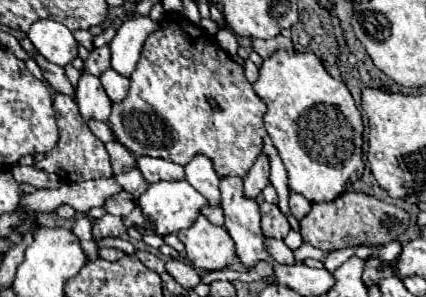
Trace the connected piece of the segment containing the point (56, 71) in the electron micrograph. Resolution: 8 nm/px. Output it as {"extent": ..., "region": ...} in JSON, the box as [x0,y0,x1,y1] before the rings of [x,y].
{"extent":[20,38,74,96],"region":[[[22,38],[20,44],[22,44],[22,48],[28,52],[28,56],[40,66],[40,70],[42,70],[42,74],[44,74],[44,80],[46,80],[56,92],[62,92],[62,94],[74,96],[74,88],[72,88],[72,84],[68,82],[66,72],[64,72],[62,66],[56,66],[56,64],[44,60],[44,56],[40,56],[40,54],[36,52],[36,48],[32,46],[32,42],[30,42],[28,38]]]}

